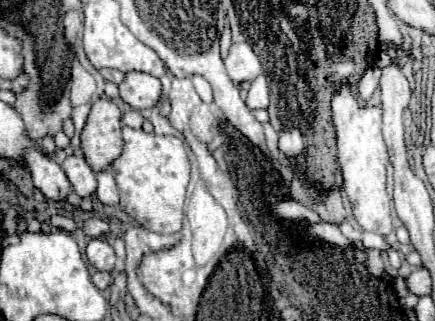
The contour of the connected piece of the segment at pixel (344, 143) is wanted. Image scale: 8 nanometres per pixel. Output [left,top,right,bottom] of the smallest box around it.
[332,85,392,235]

